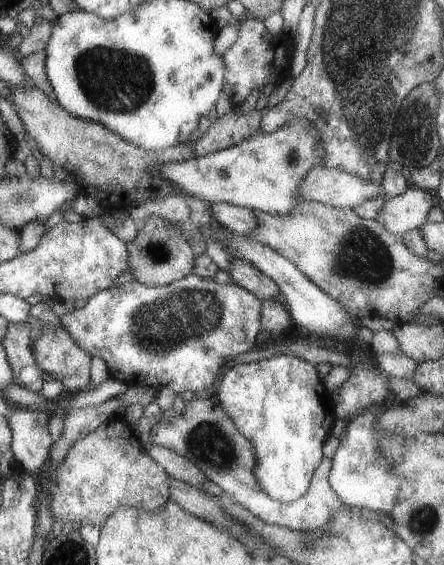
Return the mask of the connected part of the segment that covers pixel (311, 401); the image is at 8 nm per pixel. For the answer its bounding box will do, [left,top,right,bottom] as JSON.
[216,355,336,504]

